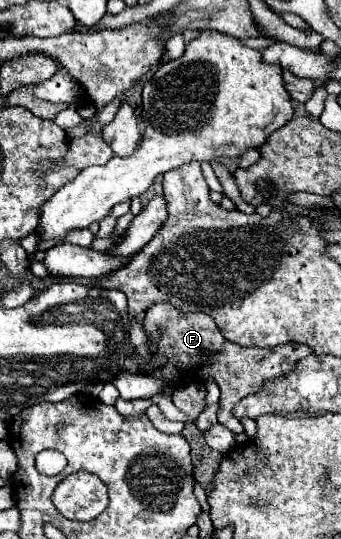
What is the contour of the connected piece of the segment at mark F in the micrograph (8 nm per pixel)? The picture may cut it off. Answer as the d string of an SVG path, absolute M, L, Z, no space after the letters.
M155 303L143 319L143 327L147 333L161 331L157 351L153 357L141 367L143 375L153 379L161 379L173 387L181 387L181 383L205 383L215 381L221 389L219 399L219 413L217 421L231 429L233 433L243 433L239 419L233 415L233 407L247 395L257 393L265 379L289 373L295 363L307 355L311 355L309 347L305 345L279 345L277 349L263 349L263 347L243 347L237 343L227 341L213 319L205 313L179 313L169 303Z

